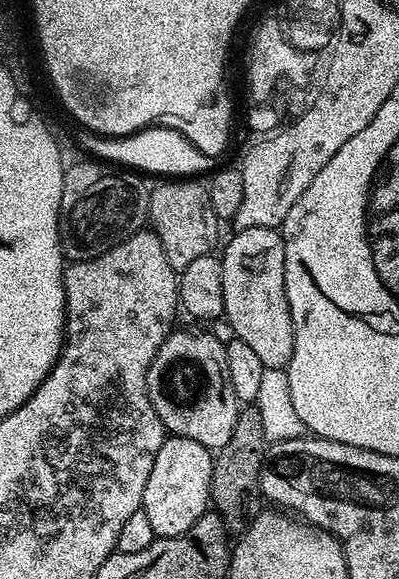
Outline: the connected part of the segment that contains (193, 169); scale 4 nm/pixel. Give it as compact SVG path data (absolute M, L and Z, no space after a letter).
M151 125L132 135L116 137L99 135L89 128L80 128L78 132L78 143L93 154L90 156L139 173L161 175L157 177L195 177L214 170L217 165L214 156L203 153L189 138L169 127Z

